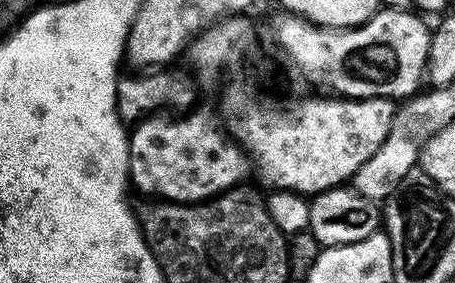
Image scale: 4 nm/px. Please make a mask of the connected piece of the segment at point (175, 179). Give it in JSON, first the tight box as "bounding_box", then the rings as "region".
{"bounding_box":[129,108,253,203],"region":[[[192,108],[182,115],[147,115],[138,122],[136,129],[129,133],[131,143],[131,158],[129,167],[130,184],[135,185],[143,193],[152,193],[152,198],[181,201],[184,203],[198,203],[209,197],[216,197],[226,189],[240,184],[247,172],[253,169],[252,162],[245,152],[244,146],[221,127],[216,114],[207,109]]]}

